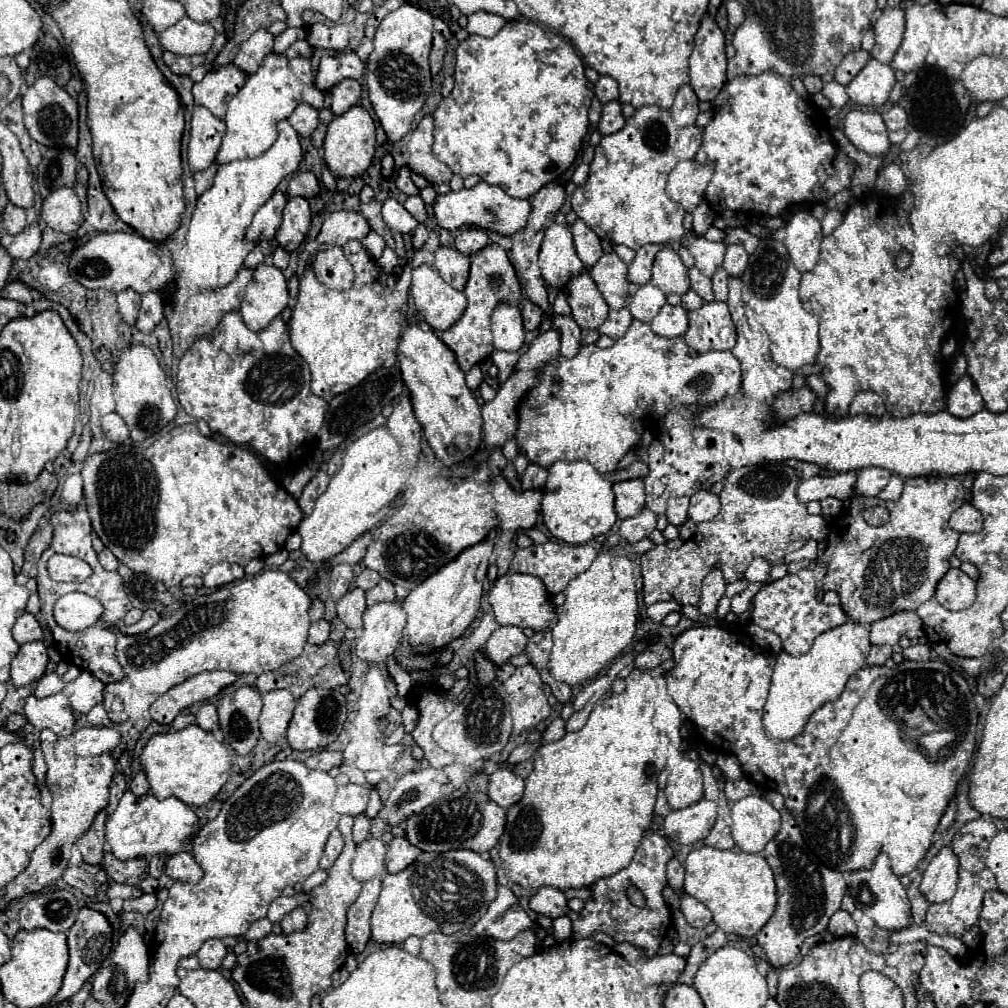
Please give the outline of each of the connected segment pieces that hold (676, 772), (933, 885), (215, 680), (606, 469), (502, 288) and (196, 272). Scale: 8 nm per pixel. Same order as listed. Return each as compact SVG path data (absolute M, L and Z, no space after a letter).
M683 758L669 774L665 796L671 808L685 808L703 798L703 776L699 764Z
M943 848L925 868L921 892L929 902L945 902L955 894L959 880L959 860L951 848Z
M213 670L213 672L201 672L185 682L173 686L165 694L161 694L149 708L151 718L161 724L171 724L173 718L187 706L213 698L221 688L235 682L235 674L227 670Z
M633 320L629 330L615 340L611 348L597 348L595 344L581 346L577 356L567 358L559 364L543 364L539 368L537 382L527 394L521 396L517 404L519 426L515 432L515 442L521 452L539 466L553 466L557 460L587 460L591 462L603 476L613 474L617 470L617 462L625 456L627 450L635 448L643 438L643 416L645 412L663 404L663 414L675 406L675 398L679 398L681 406L691 404L715 404L725 396L741 398L741 366L739 360L729 352L705 352L691 356L689 346L681 336L663 338L657 336L647 322Z
M487 244L485 248L481 248L479 252L471 256L471 274L465 286L465 296L469 300L467 310L451 328L447 328L441 334L441 340L455 352L457 362L463 368L463 372L469 372L475 364L489 358L489 354L493 352L493 338L491 338L491 328L489 328L493 310L501 302L517 306L521 298L521 284L517 280L517 272L507 252L501 246Z
M281 120L277 130L279 138L265 154L253 160L233 160L221 164L213 186L197 198L197 206L185 236L185 246L173 256L179 278L185 282L189 292L205 288L215 290L227 286L237 276L245 256L255 248L255 242L245 242L243 238L253 214L275 194L281 180L299 168L303 154L297 132L287 120Z

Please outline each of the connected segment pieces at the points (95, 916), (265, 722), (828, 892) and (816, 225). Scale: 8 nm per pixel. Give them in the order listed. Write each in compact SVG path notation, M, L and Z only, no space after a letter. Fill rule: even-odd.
M81 906L75 924L65 934L67 934L67 944L69 944L69 966L67 966L67 972L65 972L65 978L63 978L63 986L61 986L61 990L57 992L57 996L53 998L51 1004L65 1002L73 994L77 994L79 988L85 984L85 980L99 970L101 962L109 956L109 952L113 948L113 942L111 942L113 928L109 924L109 920L101 912L87 908L87 906Z
M271 690L263 694L263 710L259 716L259 728L261 736L267 742L277 742L289 726L289 720L293 716L295 698L287 690Z
M785 808L781 810L781 816L781 830L763 850L763 856L771 866L777 882L777 908L769 922L755 936L757 944L767 952L771 966L789 964L799 954L805 938L827 930L829 918L841 908L841 900L847 892L847 882L843 874L817 864L815 858L809 854L793 816Z
M807 210L793 214L793 218L785 226L785 246L789 250L791 262L801 270L807 272L815 268L819 260L819 246L821 246L821 222Z

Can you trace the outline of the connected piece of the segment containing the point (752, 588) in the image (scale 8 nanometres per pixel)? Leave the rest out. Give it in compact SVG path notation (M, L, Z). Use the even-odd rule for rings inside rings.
M749 584L741 594L737 594L737 596L733 596L731 598L731 610L737 614L737 616L741 616L741 614L745 614L749 608L751 608L751 600L753 600L753 596L761 590L761 586L765 586L765 584Z

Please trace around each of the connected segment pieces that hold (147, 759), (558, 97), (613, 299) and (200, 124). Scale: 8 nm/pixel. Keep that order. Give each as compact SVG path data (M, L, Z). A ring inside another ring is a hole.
M189 724L183 730L173 730L167 734L153 734L143 748L141 764L151 784L151 792L159 800L175 796L191 806L209 804L229 780L231 773L231 756L227 746L197 724Z
M509 20L493 38L469 36L457 46L455 88L435 110L433 154L457 176L479 174L481 180L501 186L513 198L529 198L545 184L559 180L573 166L579 146L589 132L587 112L593 100L593 84L585 76L585 64L573 46L533 20Z
M603 254L599 262L589 268L589 276L597 284L599 292L603 294L609 308L619 310L625 306L627 298L627 264L615 254Z
M195 106L193 118L191 118L191 132L189 132L189 144L187 144L187 158L189 166L197 170L205 170L215 160L215 154L221 146L221 140L225 136L225 122L217 116L213 116L207 108Z

